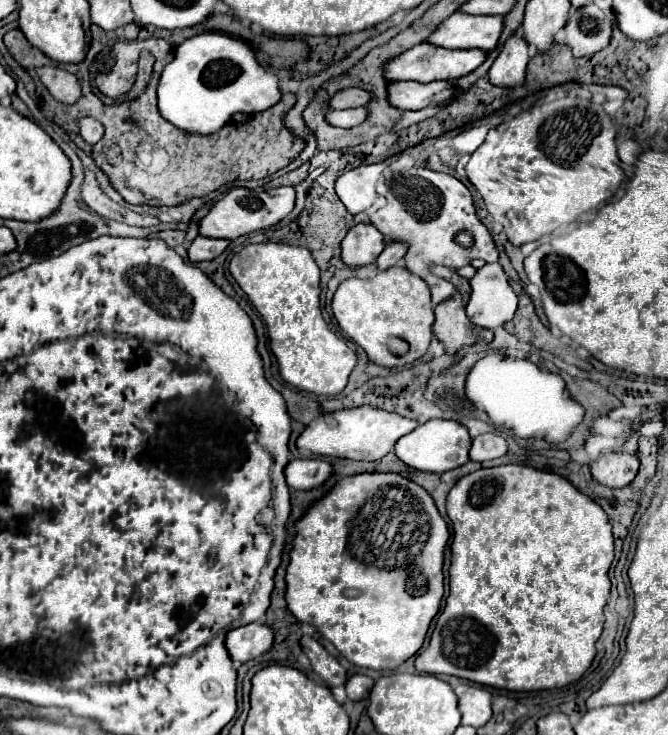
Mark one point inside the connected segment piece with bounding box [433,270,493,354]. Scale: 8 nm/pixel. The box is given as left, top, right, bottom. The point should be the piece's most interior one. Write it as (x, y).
(452, 327)

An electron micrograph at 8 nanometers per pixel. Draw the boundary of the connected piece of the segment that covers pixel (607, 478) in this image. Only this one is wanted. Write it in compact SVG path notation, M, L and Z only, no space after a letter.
M607 452L591 464L591 474L595 476L595 480L609 488L623 488L631 484L637 470L639 470L637 454L625 452Z

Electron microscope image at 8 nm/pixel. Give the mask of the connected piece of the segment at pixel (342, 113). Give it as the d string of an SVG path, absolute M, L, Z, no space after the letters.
M349 108L349 110L333 110L325 114L325 120L335 128L353 128L365 122L365 108Z

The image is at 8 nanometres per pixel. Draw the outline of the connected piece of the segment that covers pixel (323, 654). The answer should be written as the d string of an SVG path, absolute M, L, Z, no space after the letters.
M303 636L301 638L301 648L307 654L307 658L311 660L313 670L323 678L323 682L327 686L341 686L341 684L345 684L347 670L315 638Z

